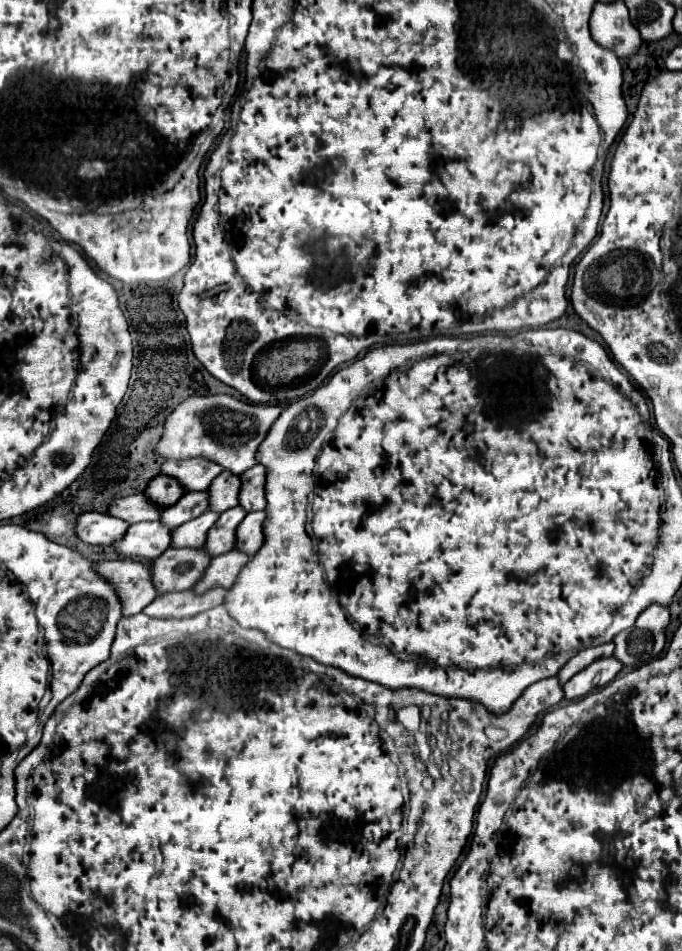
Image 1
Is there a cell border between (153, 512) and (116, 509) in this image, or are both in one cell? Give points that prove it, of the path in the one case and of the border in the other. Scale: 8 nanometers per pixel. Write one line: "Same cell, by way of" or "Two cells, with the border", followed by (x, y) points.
Same cell, by way of (129, 512)

